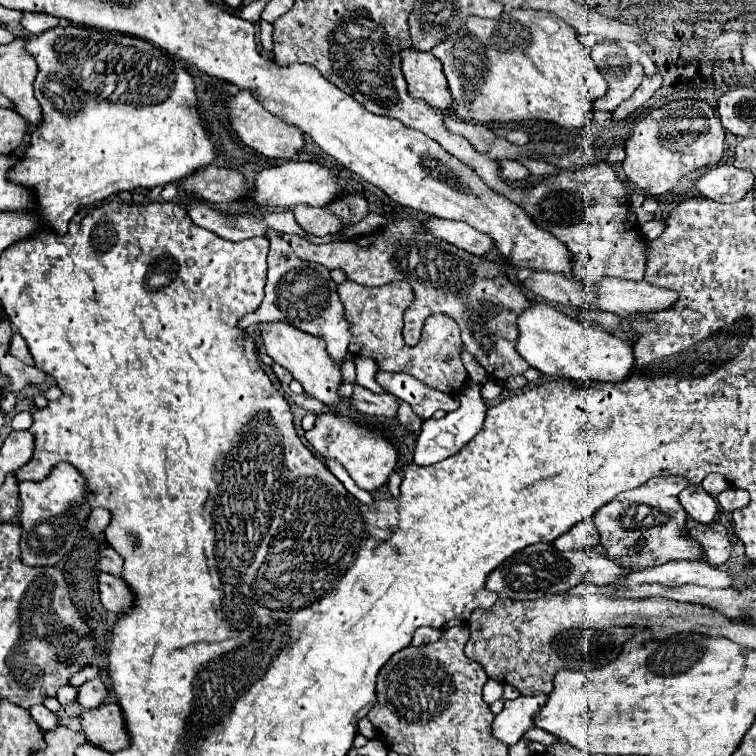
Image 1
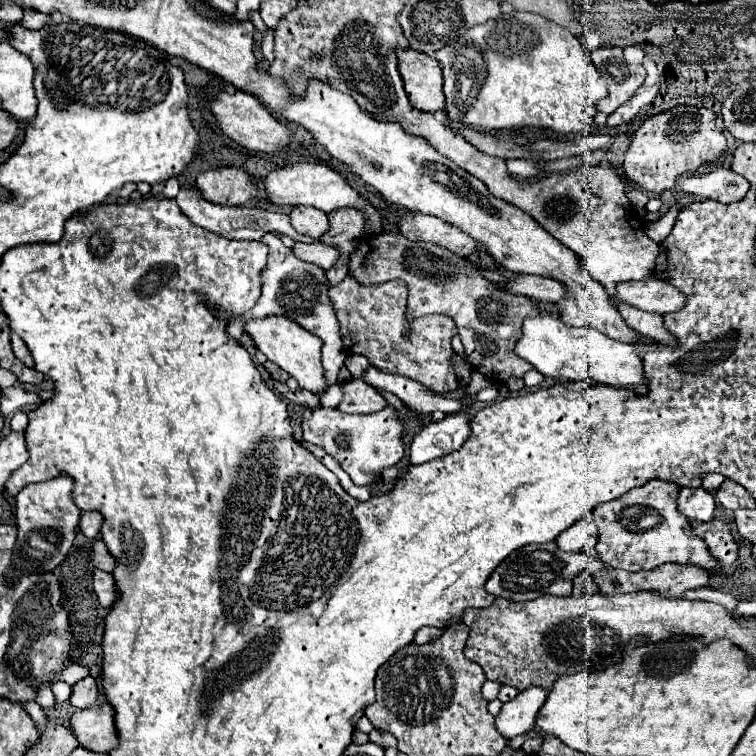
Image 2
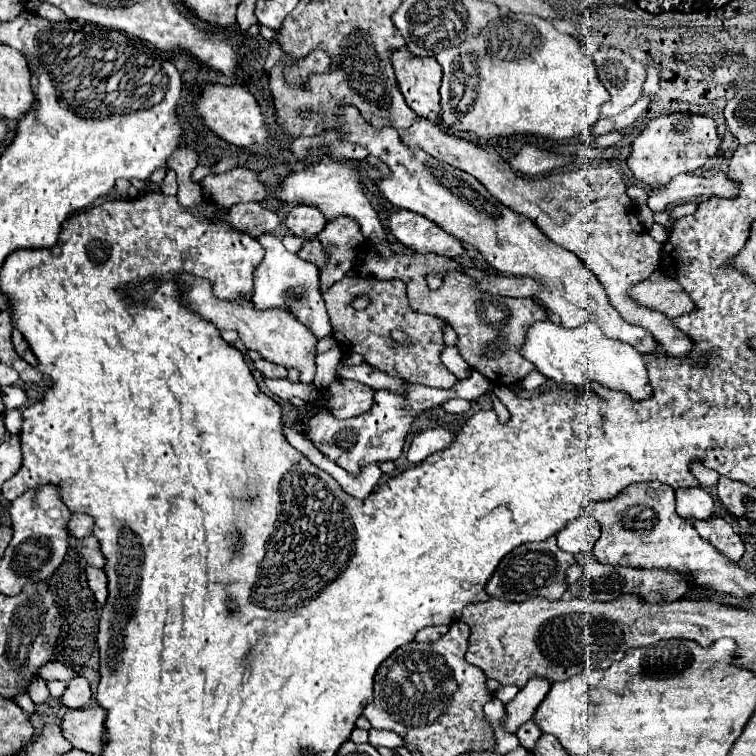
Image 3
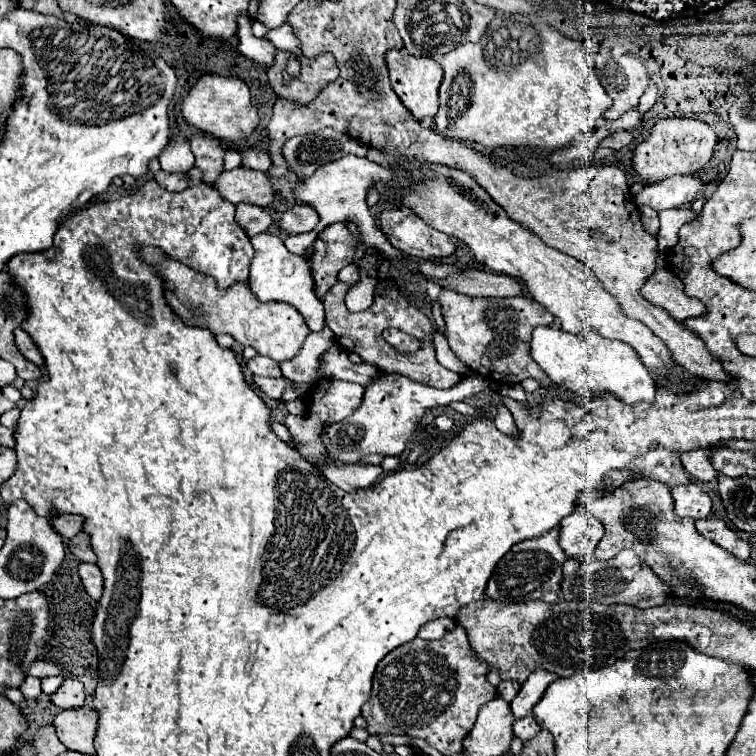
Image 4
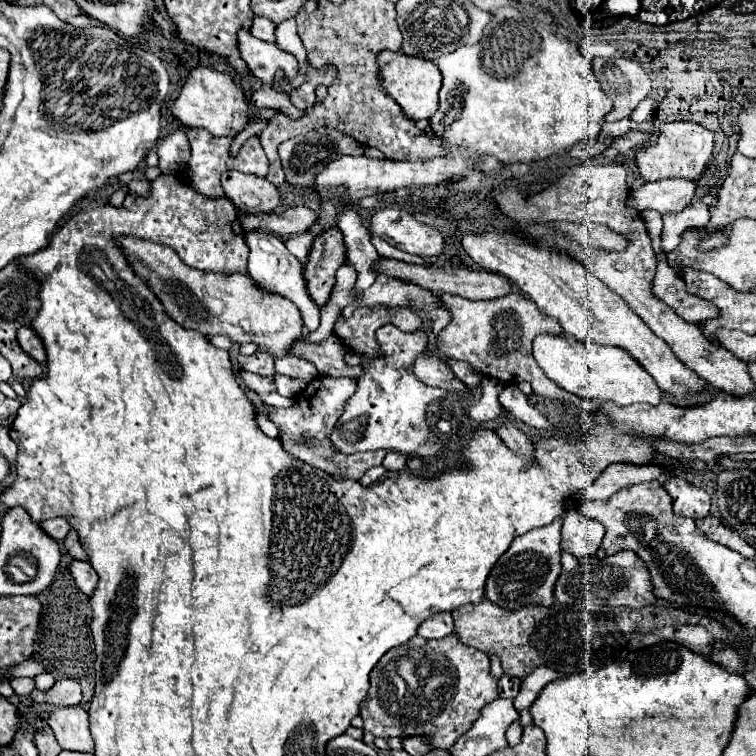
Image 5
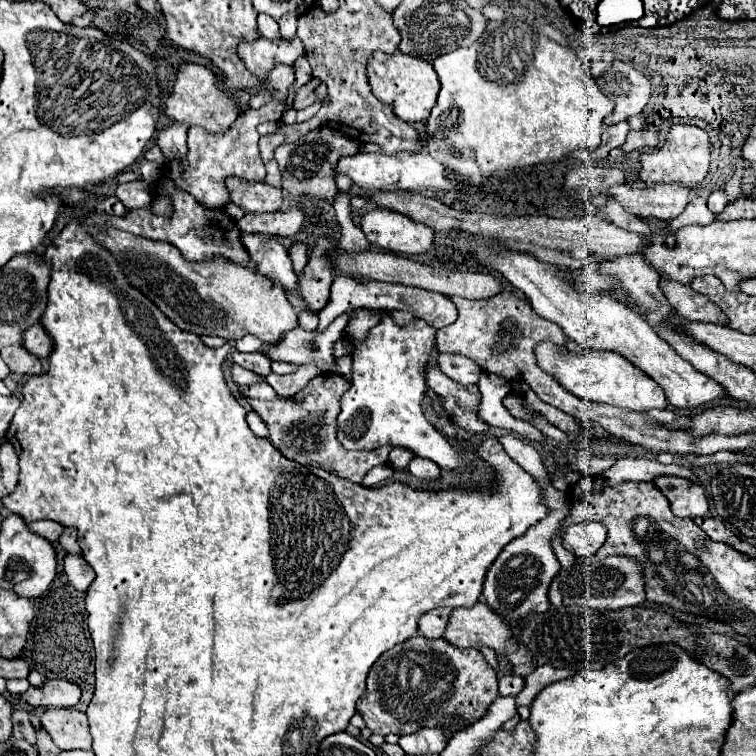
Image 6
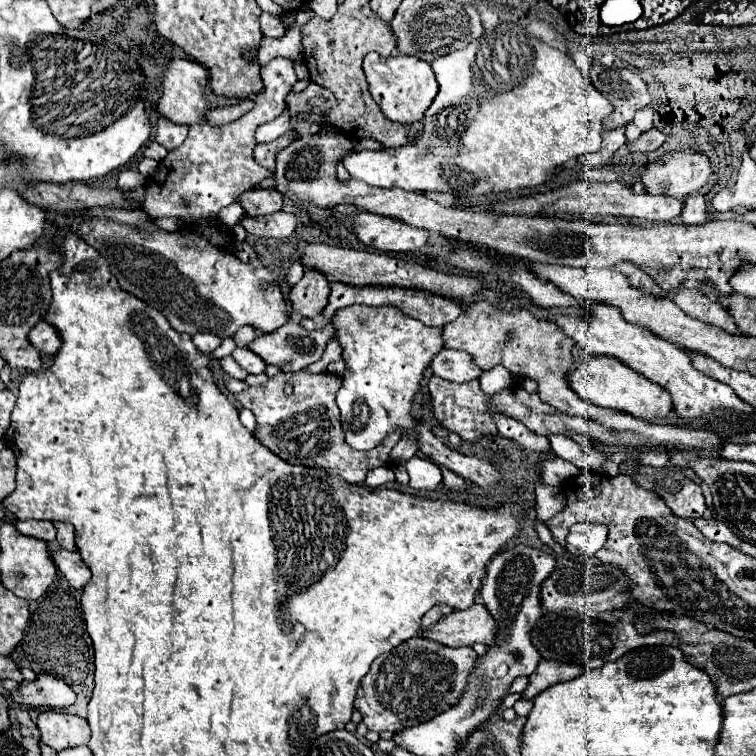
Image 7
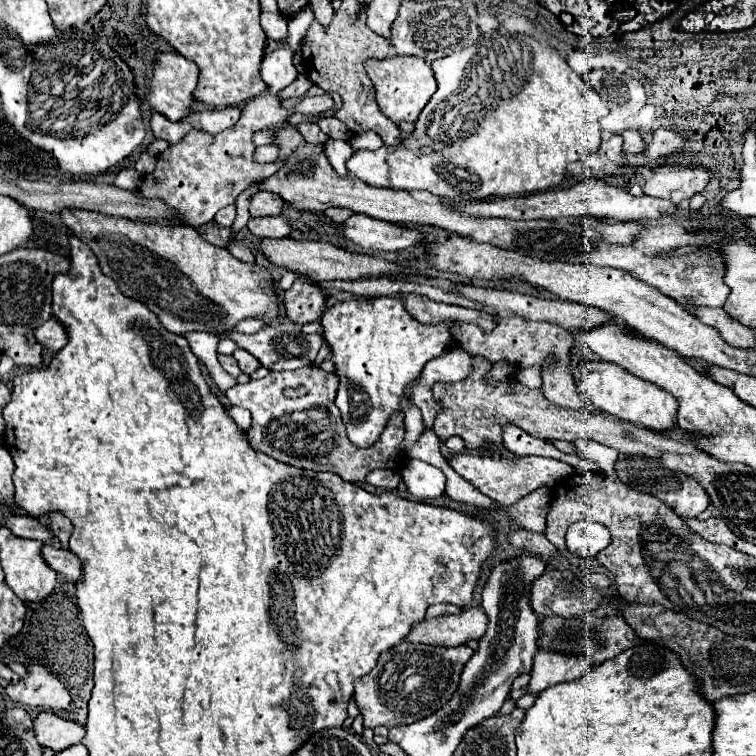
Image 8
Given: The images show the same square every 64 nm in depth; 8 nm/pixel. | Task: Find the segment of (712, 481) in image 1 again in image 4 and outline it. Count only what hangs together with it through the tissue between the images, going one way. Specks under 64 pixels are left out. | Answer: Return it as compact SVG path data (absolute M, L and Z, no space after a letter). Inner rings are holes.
M694 450L694 452L690 452L690 454L684 454L684 456L682 456L682 464L684 464L686 472L688 472L692 478L700 480L700 482L712 482L712 480L716 480L716 476L718 476L718 472L710 466L708 454L702 452L702 450Z

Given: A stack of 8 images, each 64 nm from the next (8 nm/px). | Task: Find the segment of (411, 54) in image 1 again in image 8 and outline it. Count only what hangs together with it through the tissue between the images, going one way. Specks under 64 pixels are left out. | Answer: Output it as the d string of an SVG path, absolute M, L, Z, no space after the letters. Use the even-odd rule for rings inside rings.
M392 56L384 60L368 58L364 62L364 68L368 72L368 78L374 84L376 100L380 110L392 120L392 122L416 122L422 108L428 104L430 96L436 92L436 80L432 74L432 68L416 56Z

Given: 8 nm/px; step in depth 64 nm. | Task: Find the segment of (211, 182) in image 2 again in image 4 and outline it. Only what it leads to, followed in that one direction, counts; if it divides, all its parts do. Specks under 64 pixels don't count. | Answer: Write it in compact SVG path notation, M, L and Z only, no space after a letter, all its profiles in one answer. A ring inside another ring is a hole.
M242 166L230 172L222 172L214 182L214 188L230 204L248 202L256 206L268 206L274 200L274 192L266 174Z

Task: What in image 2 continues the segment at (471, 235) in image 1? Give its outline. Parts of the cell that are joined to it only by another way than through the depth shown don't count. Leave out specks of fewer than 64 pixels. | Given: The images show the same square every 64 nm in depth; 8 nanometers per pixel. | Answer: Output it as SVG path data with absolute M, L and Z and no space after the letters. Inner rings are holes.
M410 212L400 218L398 228L408 240L434 242L444 248L450 248L452 252L458 252L460 256L470 256L482 248L478 240L474 240L472 236L466 236L466 232L458 232L454 224L446 224L444 220L438 220L436 216Z

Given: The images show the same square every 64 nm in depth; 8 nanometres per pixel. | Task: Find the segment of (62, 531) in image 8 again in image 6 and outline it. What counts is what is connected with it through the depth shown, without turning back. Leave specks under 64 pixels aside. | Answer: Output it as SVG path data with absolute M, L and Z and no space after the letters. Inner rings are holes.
M64 528L62 536L60 536L60 544L62 544L62 548L64 548L66 552L82 556L82 550L80 550L80 546L78 546L78 542L76 542L76 532L74 532L74 528Z

